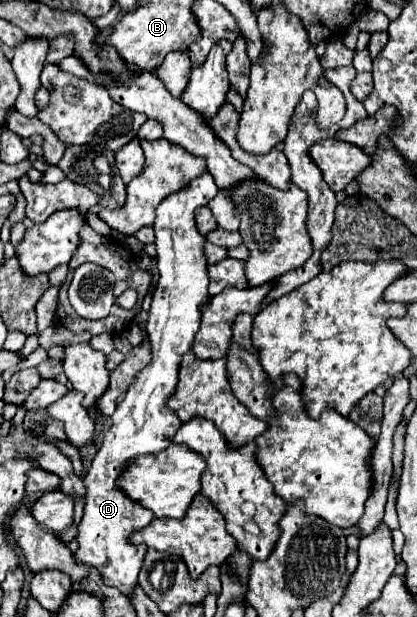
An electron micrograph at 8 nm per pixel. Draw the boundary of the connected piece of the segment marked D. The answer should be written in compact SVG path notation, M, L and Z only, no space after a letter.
M210 173L200 175L188 187L178 193L172 193L156 207L156 249L158 249L158 287L154 291L150 319L146 323L146 333L152 343L152 363L142 369L134 383L128 387L124 401L118 405L112 415L112 427L106 433L90 471L84 477L86 485L86 505L84 515L78 525L78 545L76 559L84 565L96 567L106 585L118 587L124 595L130 595L130 589L138 583L138 571L142 567L146 549L144 545L132 545L130 535L138 529L144 529L154 521L152 511L140 507L134 499L128 499L120 485L118 477L124 473L124 467L136 457L152 455L164 451L182 421L166 405L168 399L176 393L178 369L182 355L192 349L194 335L200 327L202 307L208 301L208 263L204 255L206 239L196 231L194 211L200 205L206 205L216 197L218 187Z

